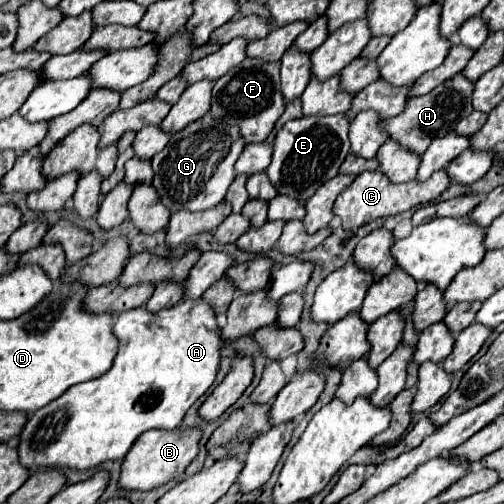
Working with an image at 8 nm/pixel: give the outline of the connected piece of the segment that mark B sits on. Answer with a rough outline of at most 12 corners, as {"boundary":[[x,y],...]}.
{"boundary":[[148,430],[118,488],[154,490],[198,454],[200,430]]}

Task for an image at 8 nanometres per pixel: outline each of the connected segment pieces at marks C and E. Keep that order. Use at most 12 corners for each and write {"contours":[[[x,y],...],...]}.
{"contours":[[[444,170],[426,182],[392,184],[364,172],[336,198],[344,230],[436,200]],[[344,114],[286,122],[266,176],[306,202],[350,150]]]}

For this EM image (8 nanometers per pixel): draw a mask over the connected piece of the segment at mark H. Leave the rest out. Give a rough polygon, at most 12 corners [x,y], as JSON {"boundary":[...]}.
{"boundary":[[462,74],[382,120],[390,140],[422,156],[472,112]]}

